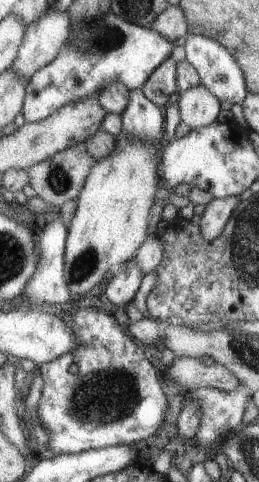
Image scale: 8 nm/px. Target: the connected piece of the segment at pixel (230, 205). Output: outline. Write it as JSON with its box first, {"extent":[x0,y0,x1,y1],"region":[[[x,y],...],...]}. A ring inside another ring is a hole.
{"extent":[200,196,242,242],"region":[[[229,196],[221,199],[212,199],[207,205],[200,218],[200,232],[204,240],[212,242],[216,240],[222,229],[226,226],[230,215],[242,204],[239,196]]]}

